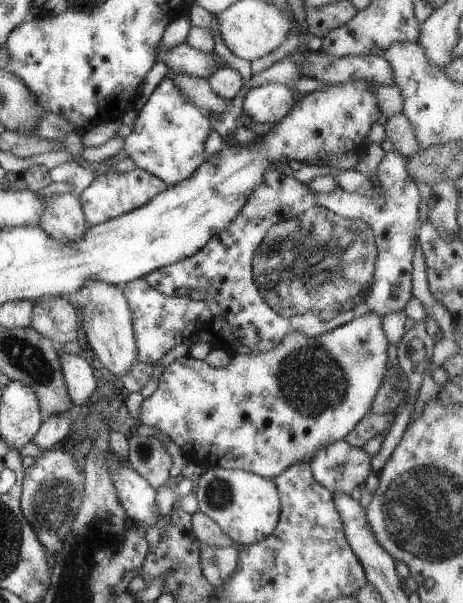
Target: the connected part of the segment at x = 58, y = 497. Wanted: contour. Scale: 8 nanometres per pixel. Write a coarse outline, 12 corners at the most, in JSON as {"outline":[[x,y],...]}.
{"outline":[[71,453],[24,469],[20,508],[48,555],[59,553],[83,495]]}

